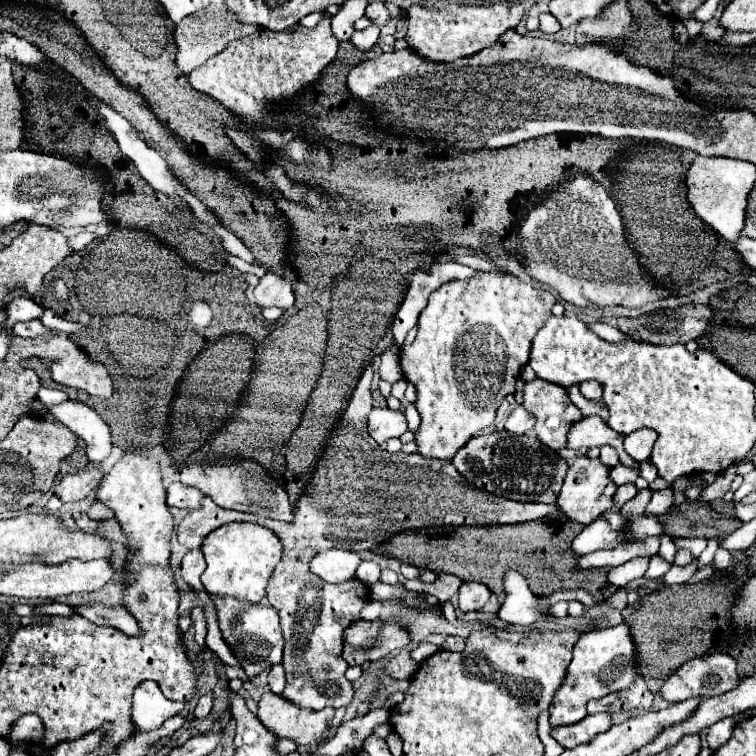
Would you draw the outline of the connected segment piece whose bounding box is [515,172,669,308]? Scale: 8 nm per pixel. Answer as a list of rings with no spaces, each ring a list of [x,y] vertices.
[[[577,172],[563,184],[543,192],[543,200],[527,208],[515,230],[523,270],[559,292],[559,296],[581,308],[627,306],[637,308],[669,296],[655,288],[641,270],[635,254],[627,246],[621,216],[605,188],[589,172]]]

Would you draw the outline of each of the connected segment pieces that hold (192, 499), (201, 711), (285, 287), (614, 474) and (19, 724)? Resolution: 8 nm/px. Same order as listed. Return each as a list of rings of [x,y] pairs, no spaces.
[[[173,482],[173,484],[167,488],[167,504],[169,504],[169,506],[195,510],[195,508],[199,508],[201,498],[203,498],[203,494],[201,494],[197,488],[185,486],[185,484],[181,484],[181,482]]]
[[[207,692],[205,696],[199,698],[195,710],[193,710],[193,718],[205,718],[213,708],[213,692]]]
[[[267,272],[257,288],[253,290],[253,296],[255,296],[255,304],[265,310],[265,308],[281,308],[281,310],[289,310],[295,302],[295,296],[293,296],[293,290],[291,290],[291,284],[287,278],[279,278],[271,272]]]
[[[623,464],[611,468],[611,480],[621,486],[621,484],[627,484],[627,482],[635,482],[635,478],[639,476],[639,470],[633,470],[633,468],[625,468]]]
[[[25,714],[13,724],[13,728],[7,736],[7,744],[9,744],[9,748],[17,748],[17,746],[31,748],[31,746],[41,744],[43,732],[45,732],[43,720],[37,714]]]

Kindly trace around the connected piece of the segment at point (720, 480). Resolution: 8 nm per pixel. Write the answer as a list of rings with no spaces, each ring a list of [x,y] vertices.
[[[731,465],[725,472],[719,472],[717,480],[713,484],[709,484],[709,486],[703,488],[701,500],[717,500],[717,498],[721,498],[731,488],[731,482],[733,482],[735,476],[737,476],[736,465]]]

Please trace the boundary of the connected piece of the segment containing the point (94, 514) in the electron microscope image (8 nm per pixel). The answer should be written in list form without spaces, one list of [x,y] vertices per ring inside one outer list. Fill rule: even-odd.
[[[93,500],[91,504],[89,504],[89,518],[93,518],[93,520],[109,520],[109,518],[115,518],[113,514],[111,514],[111,508],[107,508],[105,504],[101,504],[99,500]]]

